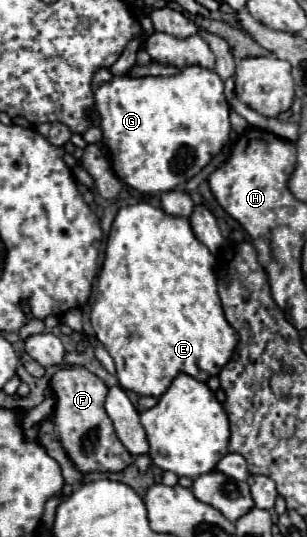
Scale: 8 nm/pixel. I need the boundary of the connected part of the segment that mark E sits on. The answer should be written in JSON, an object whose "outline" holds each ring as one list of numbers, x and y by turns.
{"outline":[[144,200,137,203,137,205,129,205,129,207,119,209,119,213,117,213,113,225,111,225,107,241,109,241,109,245,105,249,105,261,103,261,103,267,101,267,101,273,99,273,99,279,97,279,97,293,95,293,95,301,93,301,93,309,91,309,91,325,93,325,93,331,95,331,97,339,103,343,103,347,109,351,109,355,113,357,113,361,117,365,119,385,127,391,133,391,133,393,141,395,141,397,145,397,145,395,161,397,179,373,187,373,187,375,191,375,199,381,207,381,209,377,217,375,221,371,221,367,231,359,239,337,237,337,235,329,227,323,227,319,223,315,214,267,217,258,203,243,199,243,195,239,195,235,191,231,191,225,189,225,189,219,167,215,161,207,153,207,150,202]]}

